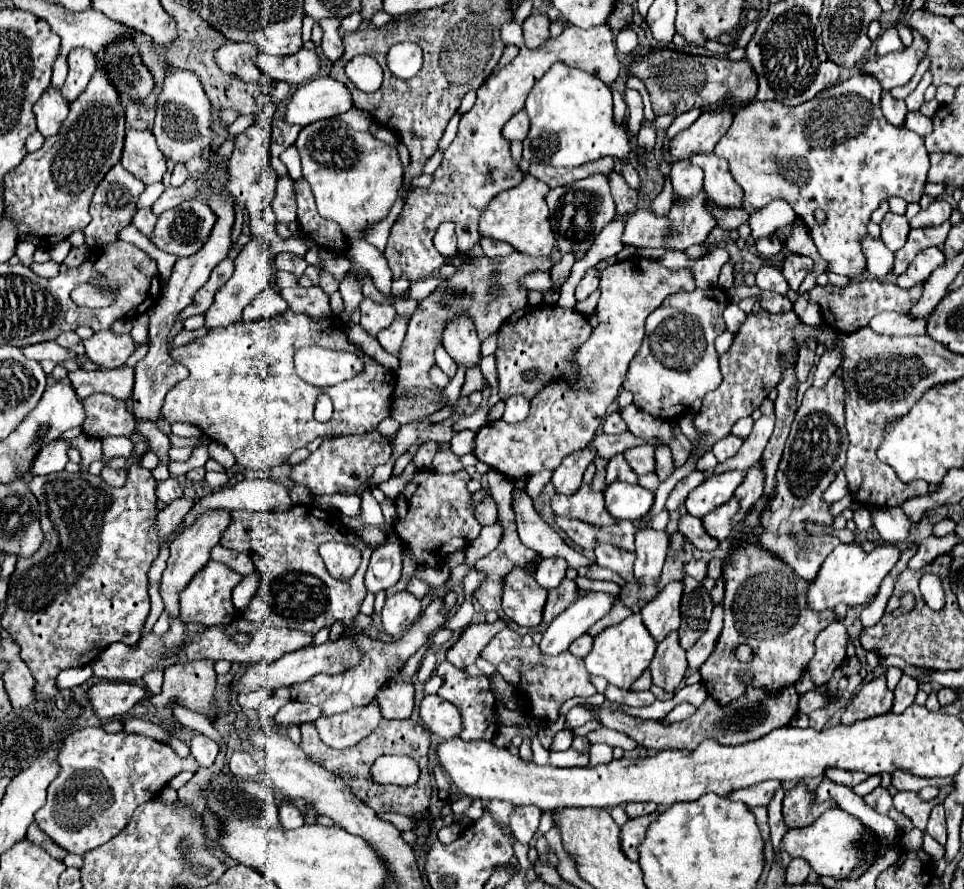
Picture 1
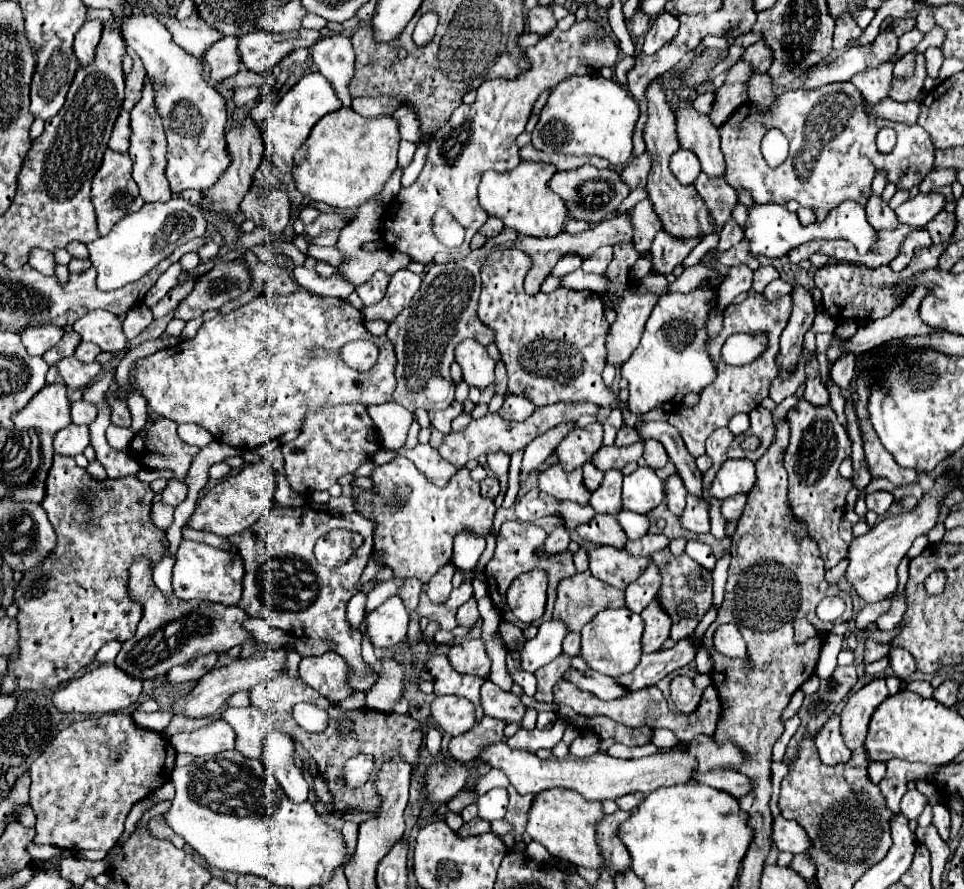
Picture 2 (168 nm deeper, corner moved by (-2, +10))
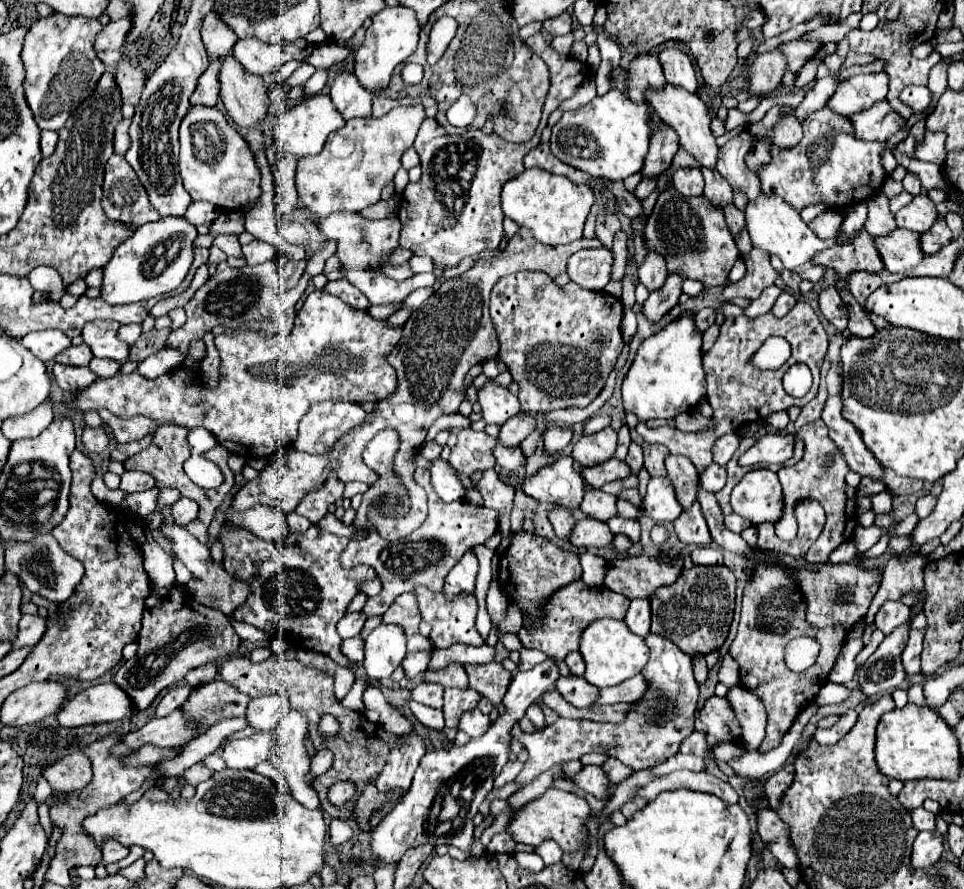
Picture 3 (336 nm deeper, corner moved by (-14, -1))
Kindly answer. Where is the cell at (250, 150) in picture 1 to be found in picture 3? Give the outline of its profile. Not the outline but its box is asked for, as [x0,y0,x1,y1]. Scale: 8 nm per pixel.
[302,71,328,97]

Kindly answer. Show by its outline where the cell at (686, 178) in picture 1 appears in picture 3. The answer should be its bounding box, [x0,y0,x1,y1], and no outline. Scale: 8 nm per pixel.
[674,167,704,197]

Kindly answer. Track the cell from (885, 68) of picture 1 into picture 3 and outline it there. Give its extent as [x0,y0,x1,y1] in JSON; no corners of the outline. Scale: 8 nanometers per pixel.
[796,75,842,121]

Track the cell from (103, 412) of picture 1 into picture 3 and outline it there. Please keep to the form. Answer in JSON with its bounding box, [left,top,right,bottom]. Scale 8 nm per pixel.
[102,411,156,443]

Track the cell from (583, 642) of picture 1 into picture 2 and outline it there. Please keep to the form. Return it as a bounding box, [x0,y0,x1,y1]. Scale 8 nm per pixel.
[562,632,580,656]

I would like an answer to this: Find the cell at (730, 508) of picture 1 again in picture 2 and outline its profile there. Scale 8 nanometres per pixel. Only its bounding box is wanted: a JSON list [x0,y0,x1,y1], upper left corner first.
[680,494,710,534]

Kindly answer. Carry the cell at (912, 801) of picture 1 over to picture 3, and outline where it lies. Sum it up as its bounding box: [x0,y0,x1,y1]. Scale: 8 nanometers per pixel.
[912,807,936,831]

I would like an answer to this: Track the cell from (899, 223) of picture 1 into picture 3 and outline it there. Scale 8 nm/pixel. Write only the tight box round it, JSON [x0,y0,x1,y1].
[866,191,898,237]

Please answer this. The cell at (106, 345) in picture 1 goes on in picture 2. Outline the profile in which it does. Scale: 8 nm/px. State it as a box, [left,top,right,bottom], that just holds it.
[72,310,126,352]

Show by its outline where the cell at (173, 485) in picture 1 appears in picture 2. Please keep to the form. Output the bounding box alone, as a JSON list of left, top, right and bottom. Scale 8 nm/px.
[162,480,188,506]

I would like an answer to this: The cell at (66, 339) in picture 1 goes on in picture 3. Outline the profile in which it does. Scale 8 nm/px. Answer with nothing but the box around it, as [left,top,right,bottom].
[56,345,94,367]

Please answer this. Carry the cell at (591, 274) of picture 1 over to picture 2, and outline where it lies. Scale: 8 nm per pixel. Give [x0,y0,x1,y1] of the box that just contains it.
[582,246,612,274]

